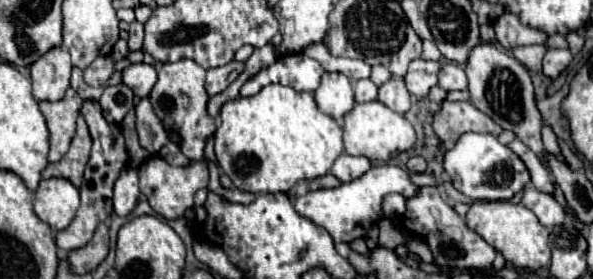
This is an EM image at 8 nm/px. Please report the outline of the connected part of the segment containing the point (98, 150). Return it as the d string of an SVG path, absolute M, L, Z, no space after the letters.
M85 99L81 113L89 125L89 133L93 139L93 149L91 149L91 157L87 161L85 167L85 177L83 177L83 185L81 185L81 205L77 209L75 219L71 221L71 225L67 229L57 231L55 235L55 243L57 247L71 251L71 249L79 249L83 247L95 233L95 227L105 221L111 213L113 213L113 205L111 205L111 197L113 197L113 185L121 173L121 169L127 165L129 157L127 157L127 149L125 149L125 139L123 133L119 129L119 125L105 121L101 107L95 99Z

